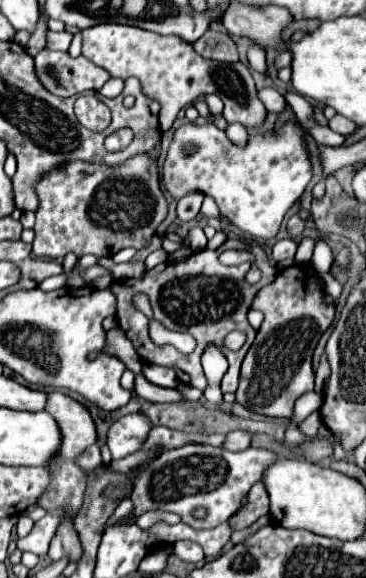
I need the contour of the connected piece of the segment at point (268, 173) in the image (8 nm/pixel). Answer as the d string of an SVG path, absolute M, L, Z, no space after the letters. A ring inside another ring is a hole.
M188 122L176 130L174 142L172 142L166 162L164 162L164 184L172 196L182 198L190 190L212 196L216 200L222 216L226 216L242 232L246 232L254 238L264 238L264 240L274 238L278 234L278 228L280 228L288 208L302 196L310 178L312 178L312 170L310 170L310 160L308 160L308 152L304 146L300 124L298 126L286 124L278 134L250 136L248 144L244 148L240 148L240 146L232 144L220 128L216 128L212 124ZM186 144L192 144L196 148L192 156L186 156L186 150L184 150Z

